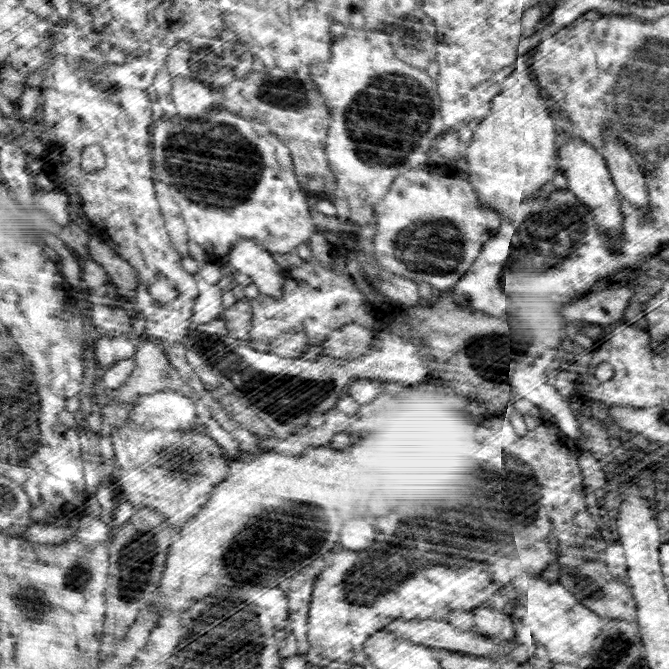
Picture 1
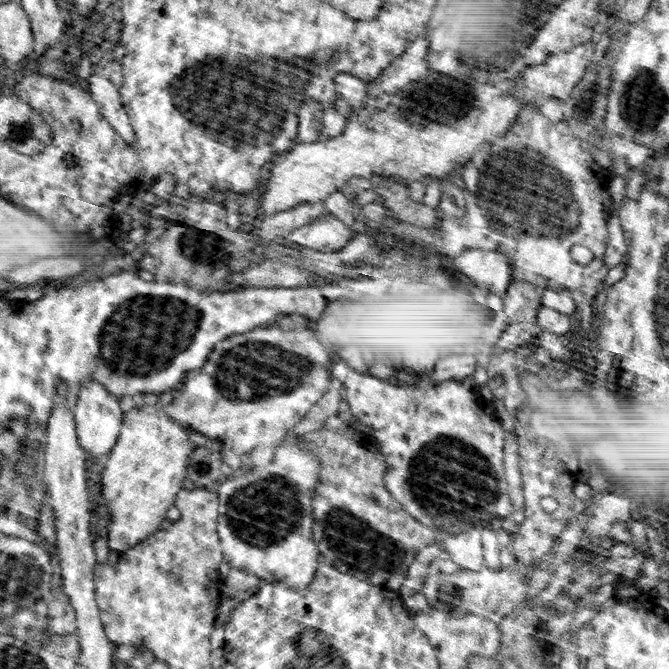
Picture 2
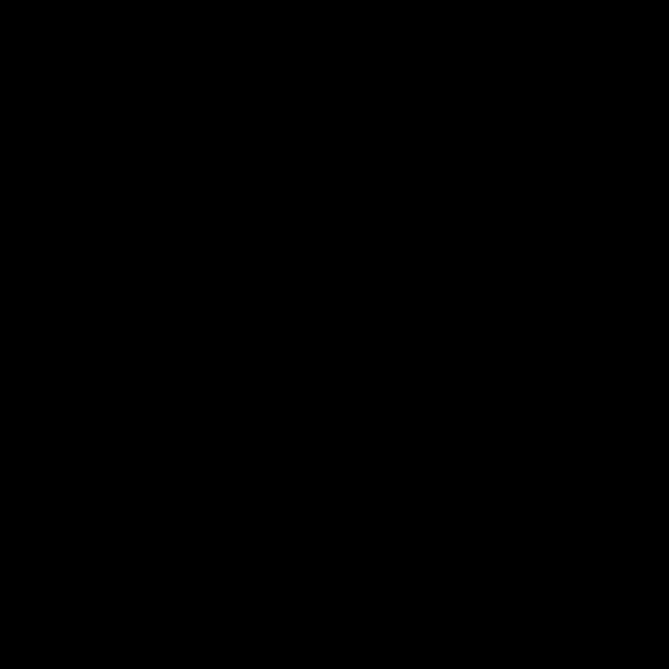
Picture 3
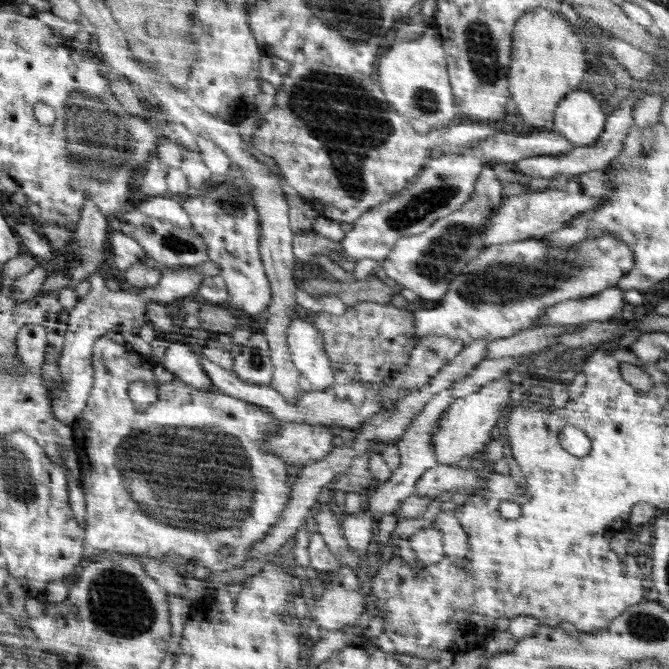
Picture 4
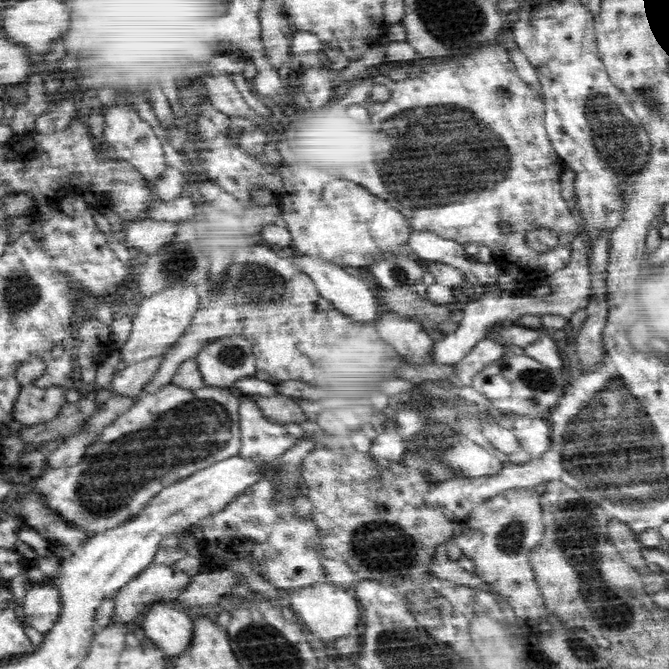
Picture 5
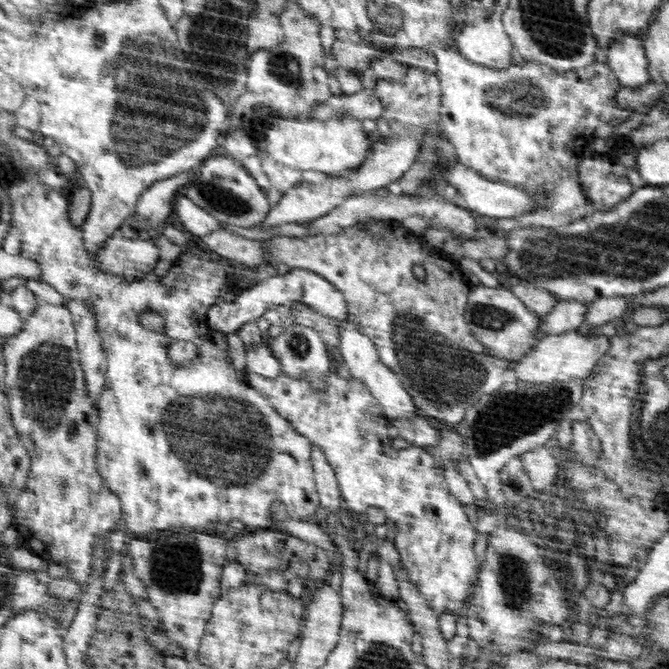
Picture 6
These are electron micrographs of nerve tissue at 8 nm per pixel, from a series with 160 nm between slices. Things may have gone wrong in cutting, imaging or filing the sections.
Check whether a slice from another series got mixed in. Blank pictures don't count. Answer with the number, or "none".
none

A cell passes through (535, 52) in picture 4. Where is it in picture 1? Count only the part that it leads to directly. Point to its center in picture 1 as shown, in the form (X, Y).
(512, 161)

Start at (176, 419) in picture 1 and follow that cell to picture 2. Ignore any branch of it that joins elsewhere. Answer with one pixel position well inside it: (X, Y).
(489, 271)

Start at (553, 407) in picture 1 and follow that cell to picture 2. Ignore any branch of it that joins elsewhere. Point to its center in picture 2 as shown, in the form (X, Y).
(104, 93)

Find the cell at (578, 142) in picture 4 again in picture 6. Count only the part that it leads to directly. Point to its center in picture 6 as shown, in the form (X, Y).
(627, 57)

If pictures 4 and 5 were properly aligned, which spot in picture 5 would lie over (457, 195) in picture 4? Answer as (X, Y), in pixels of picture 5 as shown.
(255, 502)

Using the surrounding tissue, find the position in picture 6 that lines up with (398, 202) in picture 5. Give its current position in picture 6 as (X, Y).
(274, 405)

